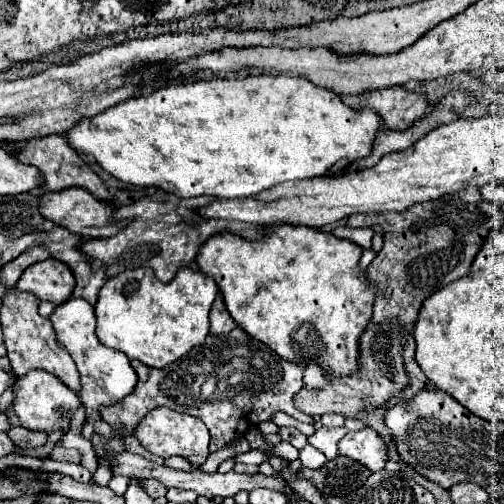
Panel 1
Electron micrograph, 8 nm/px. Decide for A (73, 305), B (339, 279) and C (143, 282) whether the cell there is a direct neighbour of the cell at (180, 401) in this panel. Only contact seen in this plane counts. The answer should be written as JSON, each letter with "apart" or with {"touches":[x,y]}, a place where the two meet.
{"A":{"touches":[126,395]},"B":{"touches":[268,346]},"C":{"touches":[172,361]}}

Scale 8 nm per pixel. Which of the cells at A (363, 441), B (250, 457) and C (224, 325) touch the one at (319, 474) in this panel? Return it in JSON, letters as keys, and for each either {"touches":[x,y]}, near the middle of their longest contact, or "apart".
{"A":{"touches":[357,461]},"B":"apart","C":"apart"}

